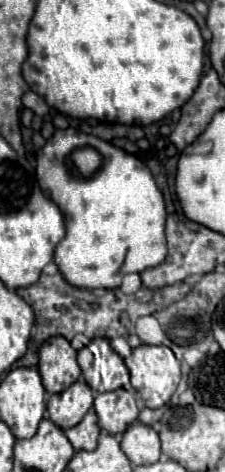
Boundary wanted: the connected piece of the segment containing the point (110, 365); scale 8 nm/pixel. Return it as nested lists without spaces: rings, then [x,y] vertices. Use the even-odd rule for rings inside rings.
[[[93,339],[89,345],[77,351],[77,361],[83,371],[83,379],[93,391],[105,393],[119,387],[131,389],[129,371],[107,339]]]

